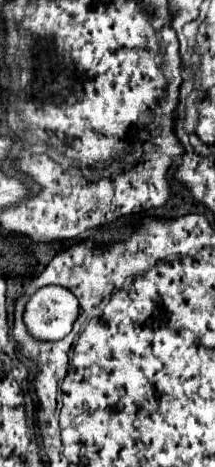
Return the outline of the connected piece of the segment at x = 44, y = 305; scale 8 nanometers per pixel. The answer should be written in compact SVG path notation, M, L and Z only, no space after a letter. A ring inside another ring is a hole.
M49 285L39 289L27 303L25 323L35 339L63 339L79 315L79 303L69 289Z

